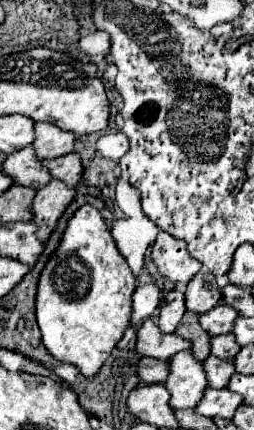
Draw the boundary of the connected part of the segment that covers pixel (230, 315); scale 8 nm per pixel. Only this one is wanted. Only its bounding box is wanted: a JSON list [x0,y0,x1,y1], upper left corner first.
[200,304,238,336]

